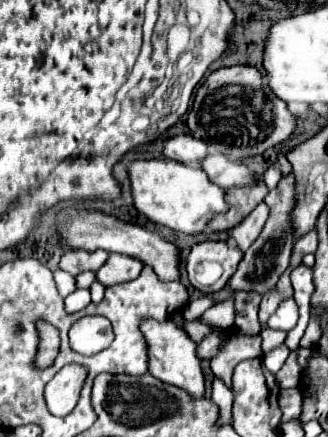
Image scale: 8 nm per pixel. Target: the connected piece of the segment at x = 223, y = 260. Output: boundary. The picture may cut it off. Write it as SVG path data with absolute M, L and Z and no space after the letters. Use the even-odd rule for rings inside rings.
M206 240L196 244L188 258L186 258L186 272L188 272L188 280L190 284L202 292L202 294L214 294L218 290L222 290L222 286L226 284L226 278L230 278L230 274L234 274L238 262L242 260L242 252L234 246L230 246L228 242L214 242L214 240ZM200 262L218 262L220 264L220 274L214 282L210 284L202 284L196 276L198 264Z

